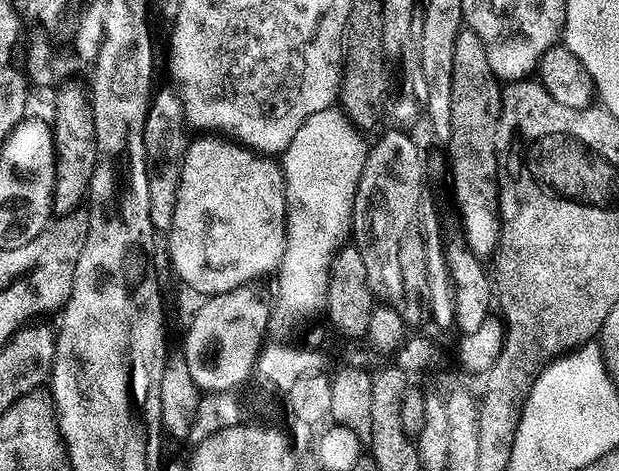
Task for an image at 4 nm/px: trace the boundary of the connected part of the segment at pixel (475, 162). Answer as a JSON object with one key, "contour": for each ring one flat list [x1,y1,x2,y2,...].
{"contour":[[462,29,455,40,454,69,452,70,451,80,451,135,447,144,449,150,449,171,453,174,453,197,457,201,457,209,461,213,461,227,465,230,465,239,467,247,474,255,478,257,492,256,497,249,499,233,501,232,501,215,497,211,497,154,495,153,495,129,497,128,497,118,501,108,501,88,496,75,494,75,491,65,487,65,487,49,483,49,483,41,479,33,468,29]]}

